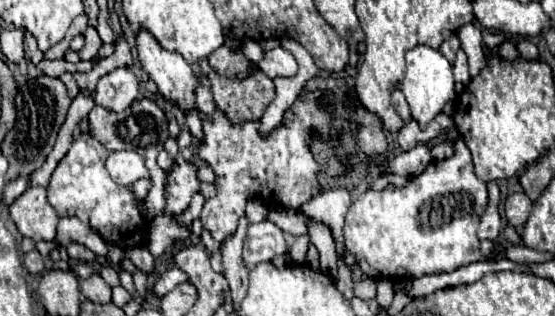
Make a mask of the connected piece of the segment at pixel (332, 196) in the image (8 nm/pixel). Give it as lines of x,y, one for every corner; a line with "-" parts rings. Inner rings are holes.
332,189
326,193
318,193
314,199
306,201
300,211
310,217
316,219
320,223
326,223
334,235
336,241
336,251
338,255
346,255
346,247
344,247
344,237
342,237
342,225
344,225
344,215
350,207
350,195
346,189

